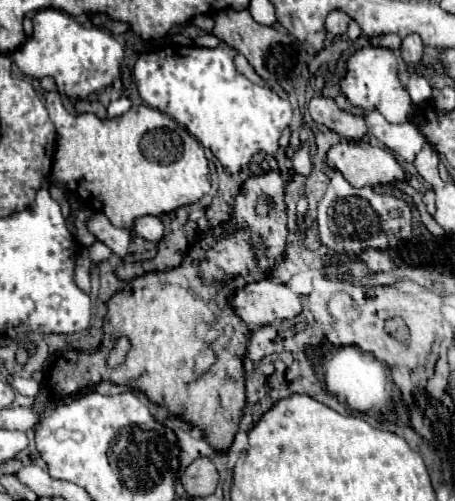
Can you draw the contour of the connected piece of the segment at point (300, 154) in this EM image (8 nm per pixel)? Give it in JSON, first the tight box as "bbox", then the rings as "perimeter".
{"bbox":[292,143,312,175],"perimeter":[[[302,143],[296,153],[292,155],[292,169],[298,173],[298,175],[308,175],[310,169],[312,169],[312,161],[310,161],[310,145],[308,143]]]}

